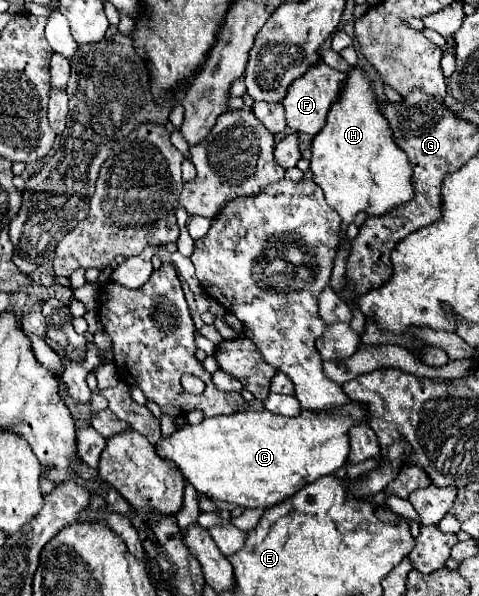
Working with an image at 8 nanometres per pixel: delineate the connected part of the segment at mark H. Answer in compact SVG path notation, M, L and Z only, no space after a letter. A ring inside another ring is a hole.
M360 68L348 72L338 104L328 114L322 132L312 140L310 158L312 180L324 190L326 202L340 214L342 224L350 224L358 212L384 216L412 200L412 168L406 154L390 140L390 128L380 114L378 100L366 74Z

